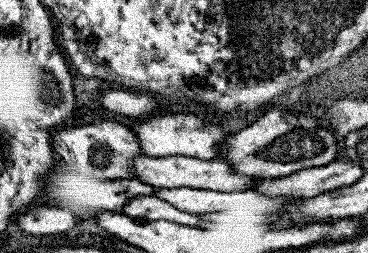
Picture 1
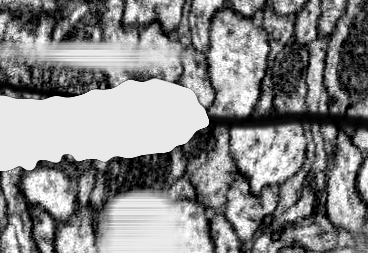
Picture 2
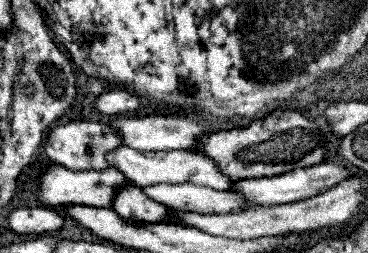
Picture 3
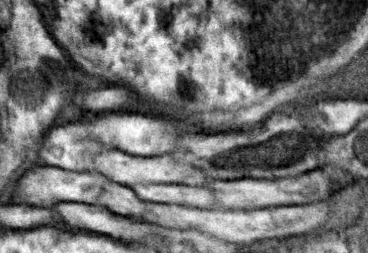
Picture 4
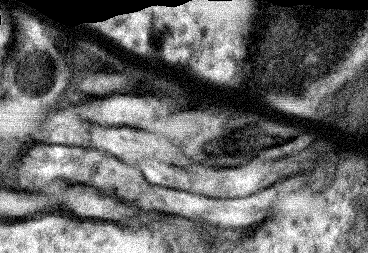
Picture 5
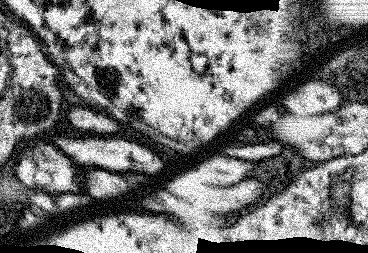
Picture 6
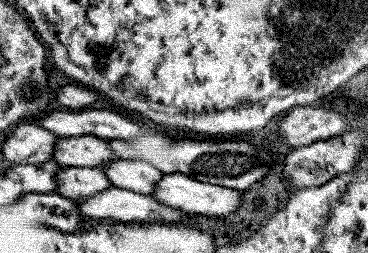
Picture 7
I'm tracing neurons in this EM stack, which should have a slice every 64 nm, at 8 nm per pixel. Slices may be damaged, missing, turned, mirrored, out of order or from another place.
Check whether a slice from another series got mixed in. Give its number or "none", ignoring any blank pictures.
2

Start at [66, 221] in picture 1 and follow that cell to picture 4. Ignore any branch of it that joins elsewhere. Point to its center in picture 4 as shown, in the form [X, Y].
[26, 217]

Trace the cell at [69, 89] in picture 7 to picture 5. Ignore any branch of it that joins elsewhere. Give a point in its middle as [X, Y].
[99, 86]

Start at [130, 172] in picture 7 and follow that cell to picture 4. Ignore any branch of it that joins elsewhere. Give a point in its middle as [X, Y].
[152, 193]

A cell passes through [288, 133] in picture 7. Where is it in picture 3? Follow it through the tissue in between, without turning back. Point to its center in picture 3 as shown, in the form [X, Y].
[346, 116]

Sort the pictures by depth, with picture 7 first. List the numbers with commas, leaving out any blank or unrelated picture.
7, 6, 5, 4, 3, 1

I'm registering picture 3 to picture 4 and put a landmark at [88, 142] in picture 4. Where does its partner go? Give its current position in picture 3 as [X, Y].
[90, 137]

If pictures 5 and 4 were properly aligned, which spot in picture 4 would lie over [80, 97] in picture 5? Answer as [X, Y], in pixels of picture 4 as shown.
[74, 112]

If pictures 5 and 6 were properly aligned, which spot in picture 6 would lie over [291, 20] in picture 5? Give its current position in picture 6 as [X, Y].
[317, 1]

